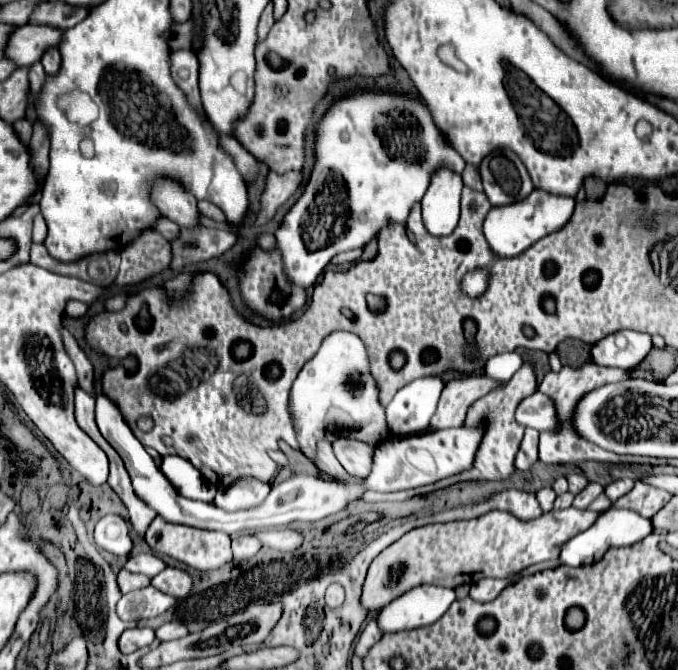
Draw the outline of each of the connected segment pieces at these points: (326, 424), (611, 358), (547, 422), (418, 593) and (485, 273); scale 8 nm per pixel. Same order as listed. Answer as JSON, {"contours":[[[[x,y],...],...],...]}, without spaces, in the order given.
{"contours":[[[[350,331],[330,333],[318,353],[302,367],[290,391],[290,417],[296,429],[300,451],[310,463],[316,465],[318,443],[334,443],[336,431],[348,429],[350,439],[362,441],[372,449],[380,439],[390,437],[386,423],[386,409],[380,403],[376,379],[370,375],[370,359],[362,339]]],[[[624,329],[612,333],[592,345],[592,361],[604,367],[634,369],[652,349],[652,337],[648,333]]],[[[536,391],[530,397],[526,397],[518,409],[516,409],[516,419],[522,427],[532,427],[538,433],[542,431],[558,431],[560,427],[560,419],[558,413],[554,411],[554,401]]],[[[418,585],[388,603],[380,615],[378,623],[384,633],[416,629],[436,623],[446,609],[454,603],[454,589],[444,589],[438,585]]],[[[478,267],[474,271],[468,271],[462,279],[462,291],[468,297],[482,297],[490,285],[490,269]]]]}

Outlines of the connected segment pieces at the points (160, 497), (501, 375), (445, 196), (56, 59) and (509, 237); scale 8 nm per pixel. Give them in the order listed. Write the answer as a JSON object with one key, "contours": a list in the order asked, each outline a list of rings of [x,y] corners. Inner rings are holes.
{"contours":[[[[106,395],[96,397],[96,423],[98,423],[98,429],[104,435],[104,439],[122,457],[122,461],[126,465],[126,471],[132,479],[132,487],[134,487],[136,495],[146,505],[150,505],[150,509],[154,509],[162,519],[166,519],[168,523],[180,523],[180,525],[190,525],[190,527],[200,527],[200,529],[216,529],[216,531],[224,531],[228,535],[246,529],[246,523],[238,523],[238,511],[226,513],[226,511],[218,509],[214,503],[186,499],[186,497],[178,495],[178,491],[174,491],[174,485],[168,483],[166,475],[162,475],[162,471],[156,467],[152,457],[146,453],[144,445],[134,437],[134,433],[130,431],[130,427],[122,419],[118,407]]],[[[502,353],[502,355],[494,355],[488,359],[486,363],[486,375],[490,375],[492,379],[510,379],[514,375],[514,371],[518,371],[522,365],[522,357],[518,353]]],[[[438,169],[422,199],[422,221],[430,235],[444,237],[454,231],[460,215],[462,179],[450,169]]],[[[52,47],[48,49],[44,55],[42,55],[42,65],[46,69],[46,73],[56,73],[58,67],[60,67],[60,53],[58,53],[58,47]]],[[[532,191],[530,197],[526,197],[520,203],[504,205],[504,207],[492,207],[486,221],[484,221],[484,235],[488,245],[492,247],[494,255],[500,259],[512,259],[522,255],[528,247],[532,247],[538,239],[560,231],[574,213],[574,199],[558,197],[558,195],[546,195],[544,191]]]]}

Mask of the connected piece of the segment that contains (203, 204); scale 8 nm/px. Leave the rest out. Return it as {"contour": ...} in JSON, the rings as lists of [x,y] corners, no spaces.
{"contour":[[[198,201],[198,211],[202,215],[214,219],[214,221],[222,221],[224,219],[224,213],[214,203],[210,203],[210,201]]]}

